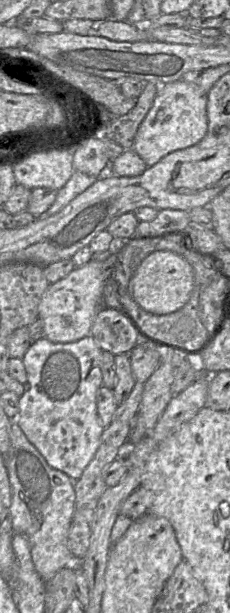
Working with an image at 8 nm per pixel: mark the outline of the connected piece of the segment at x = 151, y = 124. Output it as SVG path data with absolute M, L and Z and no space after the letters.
M180 79L161 87L137 130L133 149L151 167L171 152L196 145L207 131L207 95Z

